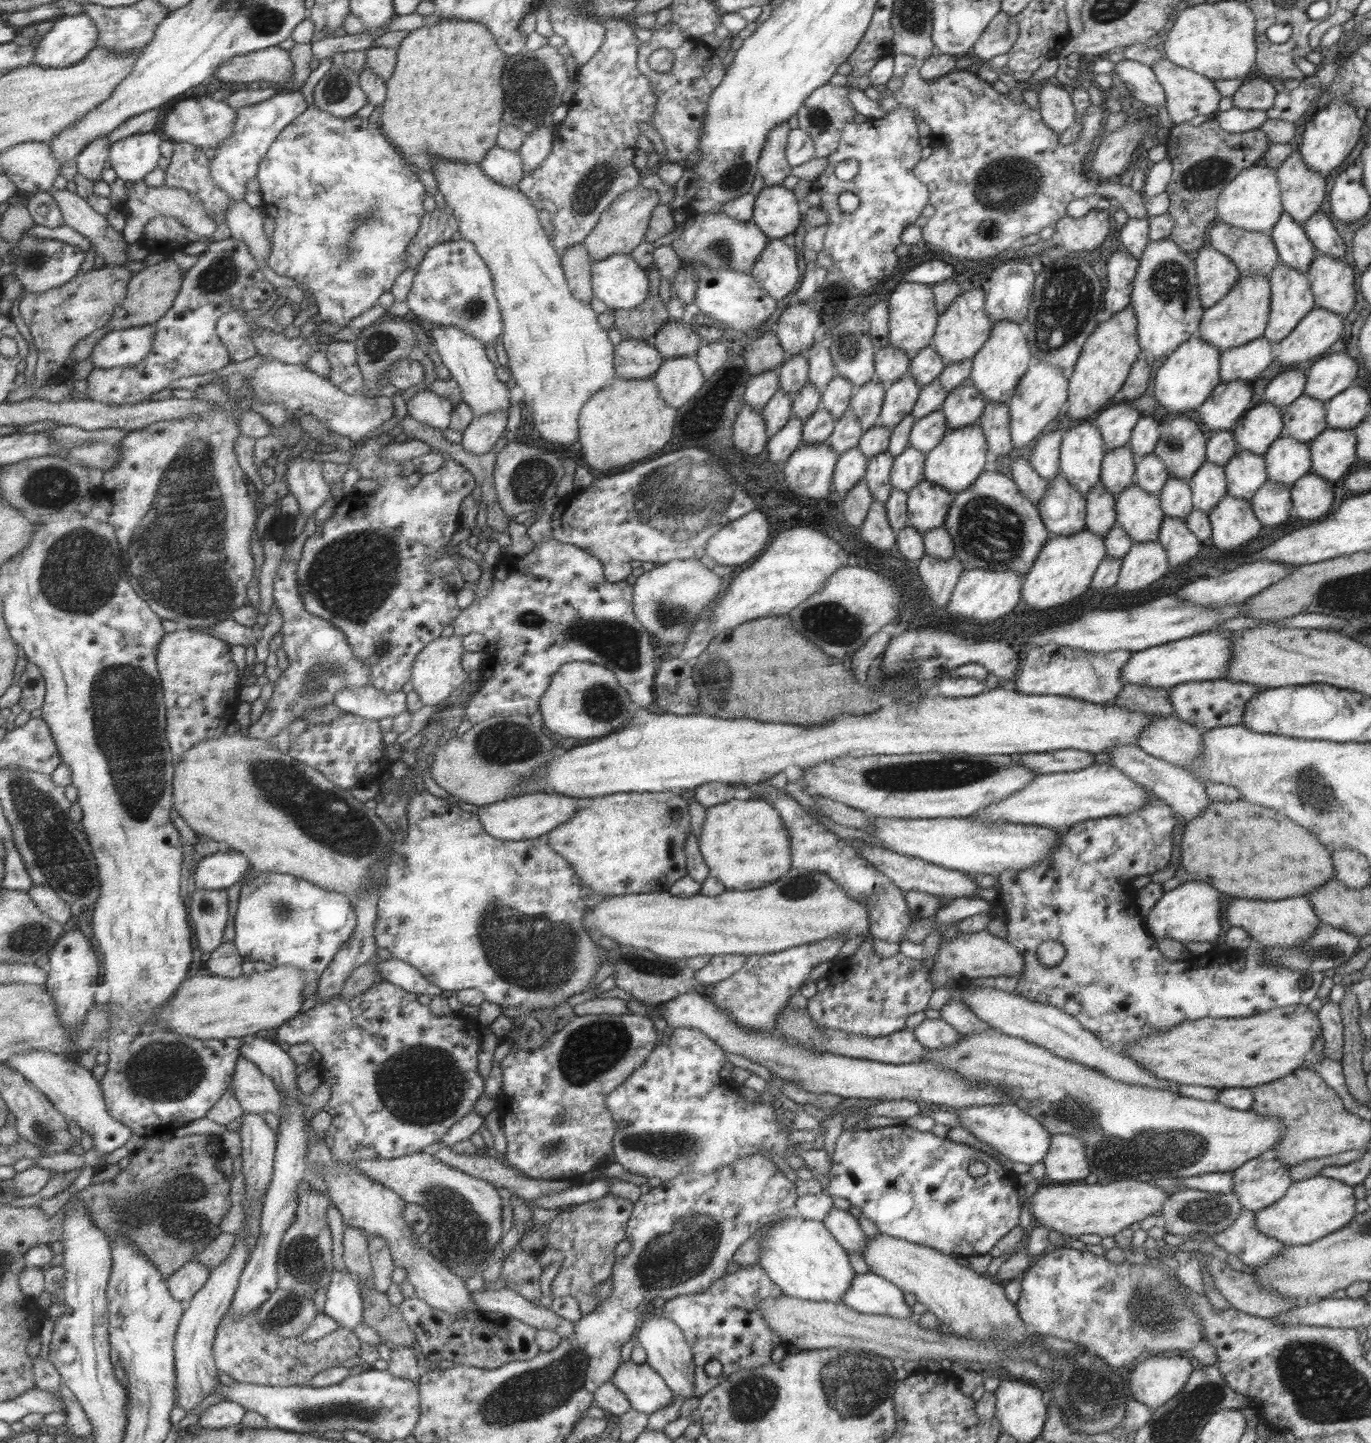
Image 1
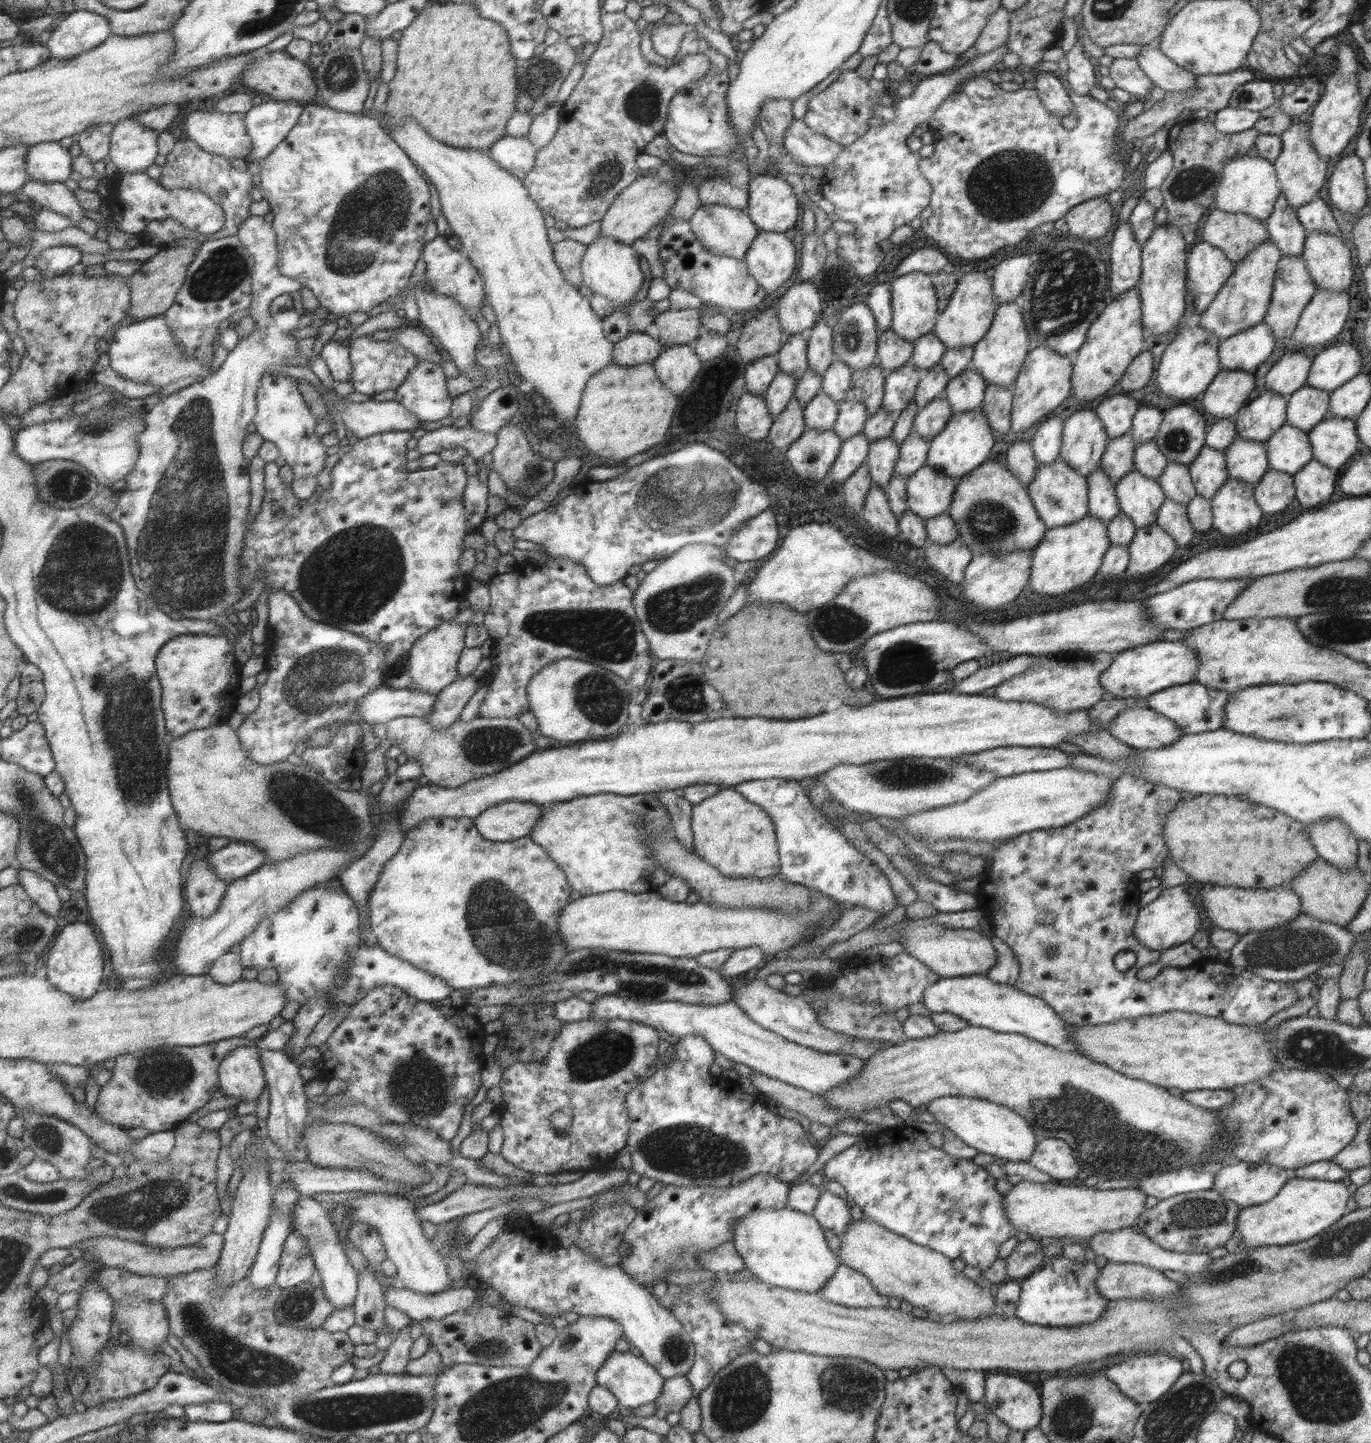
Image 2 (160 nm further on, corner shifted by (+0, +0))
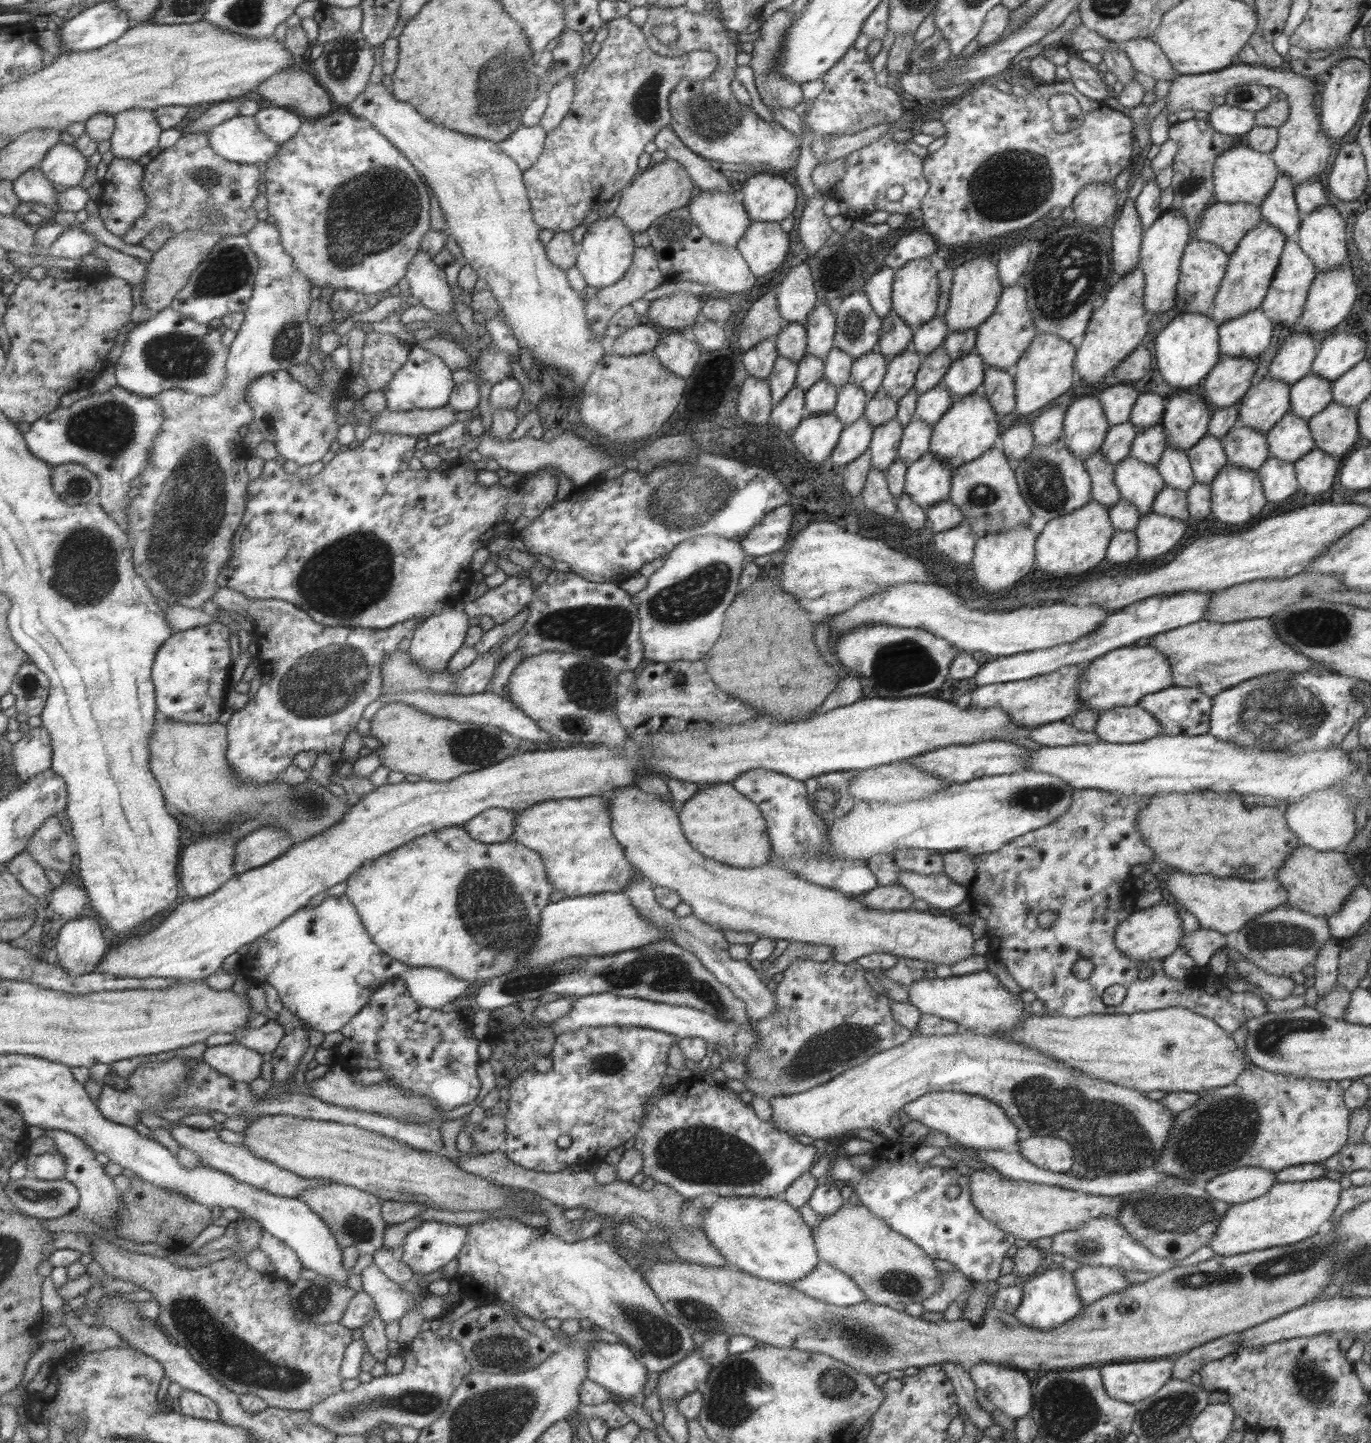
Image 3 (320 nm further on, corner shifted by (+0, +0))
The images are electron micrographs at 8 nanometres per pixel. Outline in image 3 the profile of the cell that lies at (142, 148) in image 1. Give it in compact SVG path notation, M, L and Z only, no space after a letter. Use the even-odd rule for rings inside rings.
M131 109L120 112L116 116L116 131L111 138L111 151L114 156L124 159L139 160L141 155L149 154L155 146L160 146L161 134L164 128L161 126L157 113L153 109Z

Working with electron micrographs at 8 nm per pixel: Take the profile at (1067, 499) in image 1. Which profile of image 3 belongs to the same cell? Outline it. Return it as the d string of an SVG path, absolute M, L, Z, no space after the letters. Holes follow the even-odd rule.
M1063 434L1048 445L1035 445L1021 460L1010 460L1020 495L1033 516L1051 520L1087 504L1092 498L1090 476L1082 460L1065 446Z

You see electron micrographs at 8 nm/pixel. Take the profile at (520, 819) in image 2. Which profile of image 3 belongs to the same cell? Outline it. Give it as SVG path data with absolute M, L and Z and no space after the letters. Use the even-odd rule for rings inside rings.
M489 808L473 816L473 819L463 824L463 827L473 840L485 844L507 842L512 840L512 822L515 816L517 816L516 812Z

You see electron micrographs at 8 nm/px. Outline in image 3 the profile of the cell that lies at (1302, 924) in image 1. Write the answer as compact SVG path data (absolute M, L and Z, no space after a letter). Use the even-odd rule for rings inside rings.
M1173 872L1165 878L1165 895L1190 912L1201 928L1221 934L1238 931L1250 918L1287 903L1287 891L1275 878L1249 881L1237 878L1217 878L1211 874L1191 875Z

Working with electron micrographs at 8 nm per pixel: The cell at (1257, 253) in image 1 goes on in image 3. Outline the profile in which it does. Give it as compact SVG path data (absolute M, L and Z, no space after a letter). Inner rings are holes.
M1213 200L1203 210L1193 238L1216 244L1227 255L1233 254L1238 240L1261 219L1259 205Z

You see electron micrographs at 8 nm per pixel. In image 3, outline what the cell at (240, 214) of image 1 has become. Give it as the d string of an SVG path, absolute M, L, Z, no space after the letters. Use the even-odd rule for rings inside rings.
M259 221L257 226L246 235L249 239L252 249L257 254L258 260L260 261L260 272L256 277L256 288L254 289L254 296L250 301L248 309L244 312L246 315L245 324L243 328L238 332L236 340L229 347L230 357L228 362L228 382L223 387L223 391L219 395L199 397L195 393L186 392L181 389L172 389L164 391L155 397L155 400L161 404L161 408L164 409L164 430L160 432L160 436L156 440L156 448L152 452L152 456L149 459L148 467L142 472L139 477L137 485L141 489L141 493L132 499L132 504L129 507L130 514L130 536L134 540L134 560L136 562L136 568L140 575L147 581L149 588L153 591L153 594L166 602L166 604L182 604L193 608L200 608L203 606L203 602L212 600L213 595L220 589L217 584L217 577L220 575L220 570L224 569L225 563L228 563L231 558L231 547L233 544L233 534L242 525L245 511L247 510L247 493L249 479L249 472L247 472L247 460L251 458L254 451L250 450L246 446L243 436L241 436L241 428L243 426L251 426L254 422L255 411L251 409L249 403L247 403L247 388L255 380L259 379L265 373L286 370L293 365L306 363L307 357L309 356L309 349L311 345L311 329L313 328L308 321L308 308L312 305L311 296L309 291L312 288L312 284L309 284L309 280L293 266L293 260L291 256L284 251L280 232L275 224Z

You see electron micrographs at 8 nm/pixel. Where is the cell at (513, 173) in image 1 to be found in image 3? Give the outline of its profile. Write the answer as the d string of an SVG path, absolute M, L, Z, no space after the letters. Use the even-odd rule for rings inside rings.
M539 125L535 126L521 126L516 128L505 139L501 140L498 145L500 149L509 158L512 158L516 165L524 171L529 168L541 151L546 137L546 130Z

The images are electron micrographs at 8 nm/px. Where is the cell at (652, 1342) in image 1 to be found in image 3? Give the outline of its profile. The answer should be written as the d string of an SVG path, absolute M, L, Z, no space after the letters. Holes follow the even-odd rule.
M489 1217L485 1222L477 1222L477 1224L469 1224L467 1226L467 1238L465 1238L465 1242L463 1242L463 1246L461 1246L461 1250L459 1250L459 1254L455 1256L455 1260L457 1260L457 1272L456 1272L456 1280L460 1286L459 1296L460 1298L474 1298L474 1299L500 1299L505 1303L509 1303L510 1306L520 1313L523 1313L525 1316L529 1318L543 1321L546 1318L552 1318L555 1320L573 1320L577 1318L587 1318L587 1320L591 1321L591 1325L597 1326L598 1328L602 1328L607 1330L608 1332L612 1332L615 1334L620 1342L626 1344L626 1346L637 1355L637 1358L643 1367L647 1371L655 1372L657 1374L661 1372L665 1372L665 1370L669 1369L669 1366L673 1366L673 1364L677 1364L677 1362L681 1362L685 1356L689 1356L693 1350L695 1350L696 1345L692 1341L690 1332L688 1328L681 1324L681 1321L677 1320L674 1316L671 1316L668 1312L665 1312L663 1305L659 1303L659 1300L653 1295L653 1291L645 1281L643 1281L642 1273L639 1271L639 1268L633 1270L631 1266L629 1266L629 1259L620 1252L619 1248L614 1244L611 1244L601 1233L598 1233L590 1238L585 1238L585 1240L579 1240L578 1242L571 1242L571 1244L567 1242L563 1242L563 1240L559 1240L557 1236L554 1236L548 1230L544 1228L535 1228L533 1226L529 1226L516 1220L515 1217L497 1217L492 1218Z

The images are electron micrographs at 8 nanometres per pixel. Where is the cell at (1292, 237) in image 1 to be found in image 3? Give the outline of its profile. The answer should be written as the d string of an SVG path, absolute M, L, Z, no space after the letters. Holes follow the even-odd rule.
M1278 171L1272 189L1260 202L1259 208L1263 219L1278 228L1285 238L1294 239L1302 216L1294 199L1294 184L1288 174Z

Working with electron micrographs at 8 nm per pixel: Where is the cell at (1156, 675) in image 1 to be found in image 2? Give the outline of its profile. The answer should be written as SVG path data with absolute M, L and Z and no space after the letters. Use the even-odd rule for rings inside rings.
M1157 640L1113 654L1111 664L1099 675L1098 684L1106 692L1106 698L1145 698L1154 692L1178 684L1193 681L1198 660L1196 650L1188 648L1180 640Z

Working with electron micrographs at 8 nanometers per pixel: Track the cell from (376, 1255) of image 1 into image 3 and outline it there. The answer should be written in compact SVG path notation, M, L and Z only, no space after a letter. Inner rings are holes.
M319 1183L316 1187L306 1188L294 1196L297 1200L304 1202L333 1235L335 1243L339 1248L354 1246L359 1254L372 1255L379 1249L383 1249L383 1236L386 1224L380 1216L382 1201L363 1192L354 1186L335 1183Z

